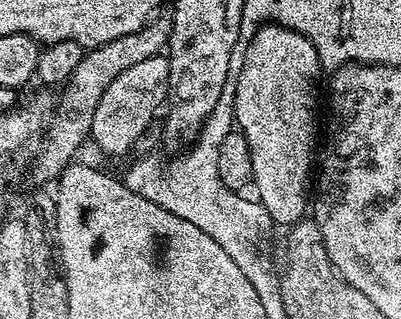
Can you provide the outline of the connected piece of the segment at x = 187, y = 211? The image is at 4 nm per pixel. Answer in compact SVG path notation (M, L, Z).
M225 90L218 106L214 106L200 127L194 140L196 145L185 156L176 156L161 168L152 156L136 160L129 166L128 173L123 173L122 179L130 190L134 190L134 194L150 198L150 202L162 206L162 210L170 210L170 214L178 214L178 218L186 218L186 222L210 234L210 238L214 238L214 242L218 242L218 246L222 246L222 250L238 262L238 270L250 278L252 285L264 290L268 284L268 264L260 257L260 235L270 224L267 211L259 199L247 200L244 194L227 188L218 170L220 143L233 128L233 93Z

